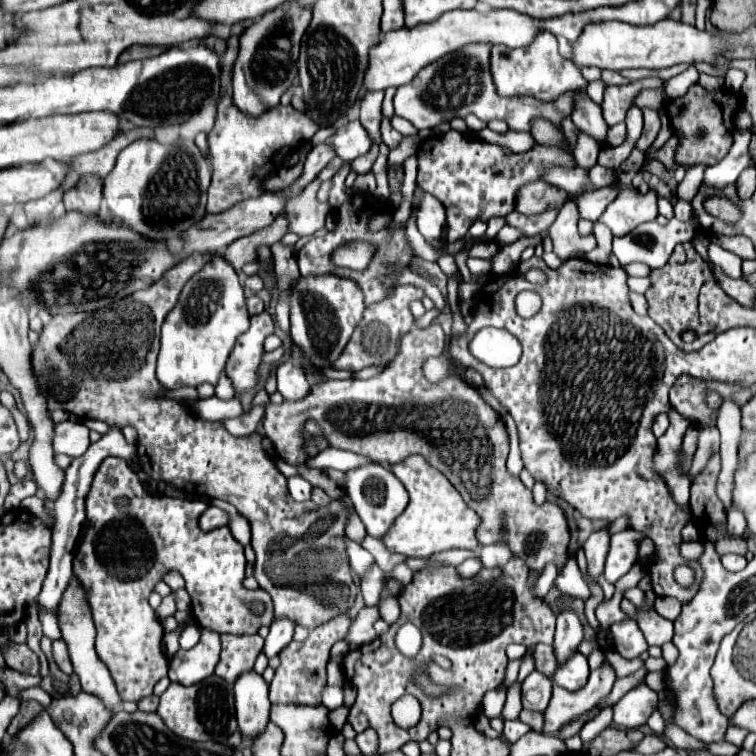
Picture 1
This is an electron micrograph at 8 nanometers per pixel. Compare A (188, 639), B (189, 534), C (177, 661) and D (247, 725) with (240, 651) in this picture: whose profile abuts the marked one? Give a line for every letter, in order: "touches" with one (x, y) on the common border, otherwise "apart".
A: apart
B: touches (238, 634)
C: touches (219, 653)
D: touches (241, 673)

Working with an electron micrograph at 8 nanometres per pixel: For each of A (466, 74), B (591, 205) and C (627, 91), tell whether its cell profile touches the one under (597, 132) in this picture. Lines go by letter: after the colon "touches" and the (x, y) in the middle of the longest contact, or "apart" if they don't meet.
A: touches (574, 103)
B: apart
C: touches (603, 116)

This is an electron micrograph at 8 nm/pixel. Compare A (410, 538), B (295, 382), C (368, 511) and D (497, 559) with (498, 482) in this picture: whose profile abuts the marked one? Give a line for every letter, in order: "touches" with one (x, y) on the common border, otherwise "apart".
A: touches (451, 484)
B: touches (300, 398)
C: touches (345, 482)
D: touches (499, 543)

